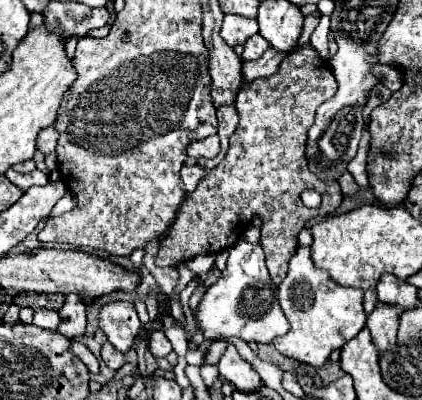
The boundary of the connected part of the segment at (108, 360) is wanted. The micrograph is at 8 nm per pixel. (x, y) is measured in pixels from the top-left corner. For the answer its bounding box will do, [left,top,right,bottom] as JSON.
[102,342,124,370]

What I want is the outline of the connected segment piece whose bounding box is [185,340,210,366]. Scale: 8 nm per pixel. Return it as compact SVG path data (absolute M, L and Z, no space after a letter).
M205 340L200 345L199 349L191 351L188 350L185 354L185 359L189 365L201 366L203 364L203 356L210 347L210 341Z

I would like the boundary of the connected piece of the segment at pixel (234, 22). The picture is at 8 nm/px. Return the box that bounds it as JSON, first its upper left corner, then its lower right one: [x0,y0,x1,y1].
[220,14,258,48]

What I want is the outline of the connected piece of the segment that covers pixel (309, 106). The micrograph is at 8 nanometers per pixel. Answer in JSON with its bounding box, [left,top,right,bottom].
[156,44,342,284]

